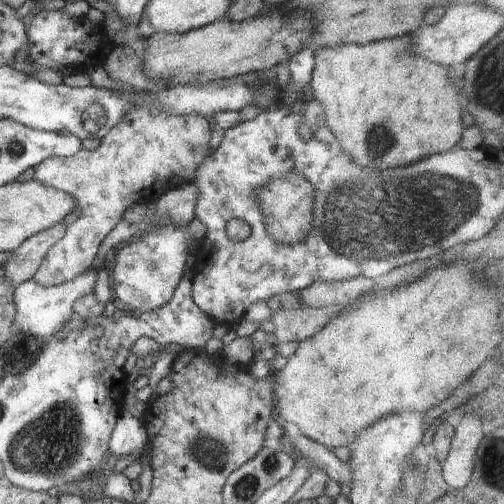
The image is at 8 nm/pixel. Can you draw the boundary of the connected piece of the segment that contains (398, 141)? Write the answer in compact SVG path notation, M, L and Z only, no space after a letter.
M410 35L396 40L378 40L368 44L340 44L315 51L310 86L315 100L324 108L328 128L340 146L350 152L354 164L376 170L396 168L396 164L414 164L426 156L446 152L458 145L462 136L461 99L458 86L450 80L451 69L412 53Z

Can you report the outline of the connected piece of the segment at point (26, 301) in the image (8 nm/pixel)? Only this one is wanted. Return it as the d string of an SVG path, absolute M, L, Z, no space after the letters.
M98 271L83 272L72 282L64 282L56 286L40 286L32 279L13 288L14 304L16 305L14 322L17 323L16 328L18 328L16 332L26 334L36 340L46 341L54 337L54 334L61 330L72 317L74 300L94 291L98 273Z

